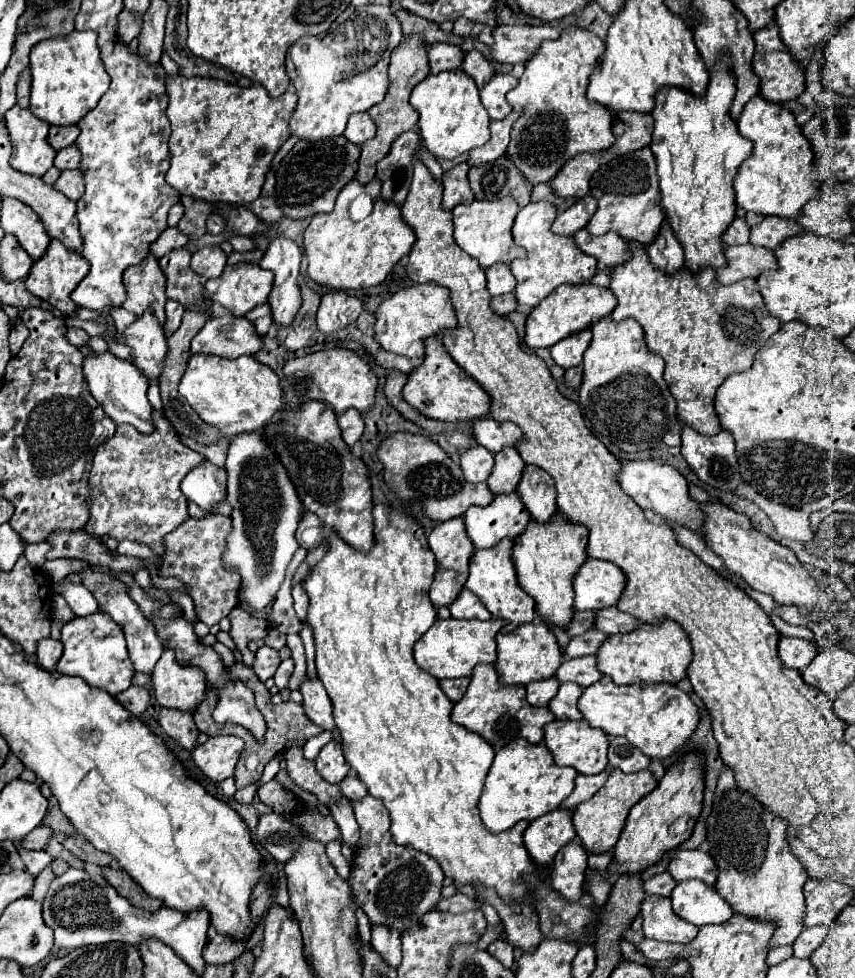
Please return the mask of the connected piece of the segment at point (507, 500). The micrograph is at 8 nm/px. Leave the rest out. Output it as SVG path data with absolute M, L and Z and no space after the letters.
M516 492L496 494L488 506L470 506L464 514L466 530L476 548L490 548L502 538L524 532L530 514Z

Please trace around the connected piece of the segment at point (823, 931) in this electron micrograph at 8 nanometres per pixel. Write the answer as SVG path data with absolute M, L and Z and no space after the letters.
M812 926L812 928L804 928L802 934L796 938L794 942L794 956L796 958L808 958L824 940L824 936L828 934L828 926Z

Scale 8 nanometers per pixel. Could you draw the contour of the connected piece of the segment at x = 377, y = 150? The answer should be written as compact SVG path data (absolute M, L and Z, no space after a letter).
M412 36L408 40L404 40L394 52L392 52L392 58L390 58L390 68L388 68L388 78L390 78L390 84L388 84L388 92L384 96L384 100L376 106L372 106L368 110L370 118L374 120L376 124L376 136L368 142L362 144L362 156L358 160L358 172L356 172L356 180L360 184L368 184L372 178L374 178L374 172L376 172L376 164L388 154L392 142L412 130L416 126L416 120L418 120L418 112L410 106L410 94L412 94L412 88L422 82L426 76L430 74L430 68L428 68L428 56L426 56L426 46L424 42L418 38L418 36Z

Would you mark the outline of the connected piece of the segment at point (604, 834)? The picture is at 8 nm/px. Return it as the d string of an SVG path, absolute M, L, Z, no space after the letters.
M612 770L606 784L590 800L580 804L572 814L572 824L574 824L576 836L580 838L584 848L590 854L602 854L602 852L612 850L620 838L620 832L626 824L626 816L628 816L632 804L636 804L654 786L656 786L656 780L648 770L638 772L638 774L624 774L624 772Z

